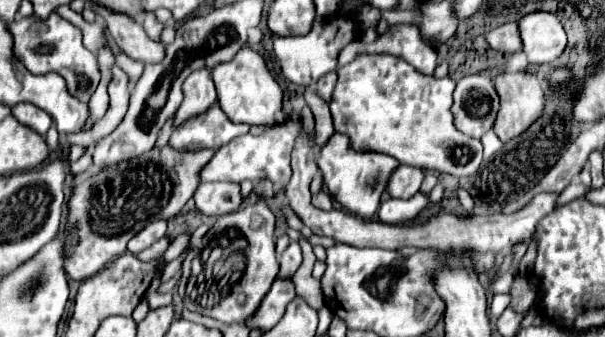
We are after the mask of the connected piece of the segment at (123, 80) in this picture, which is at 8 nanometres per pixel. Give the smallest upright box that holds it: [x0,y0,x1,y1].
[67,65,129,147]

